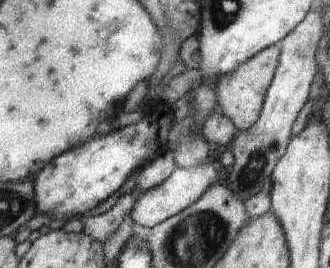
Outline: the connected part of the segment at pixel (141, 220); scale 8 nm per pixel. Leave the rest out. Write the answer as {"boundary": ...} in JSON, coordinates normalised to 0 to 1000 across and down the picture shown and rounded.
{"boundary":[[[630,604],[600,619],[600,627],[552,627],[536,619],[497,679],[436,713],[430,735],[415,746],[406,787],[397,799],[406,836],[461,851],[497,828],[497,821],[521,813],[521,806],[570,776],[576,761],[588,761],[606,739],[612,716],[621,716],[624,701],[636,701],[642,687],[664,679],[661,672],[664,649],[655,608]]]}

